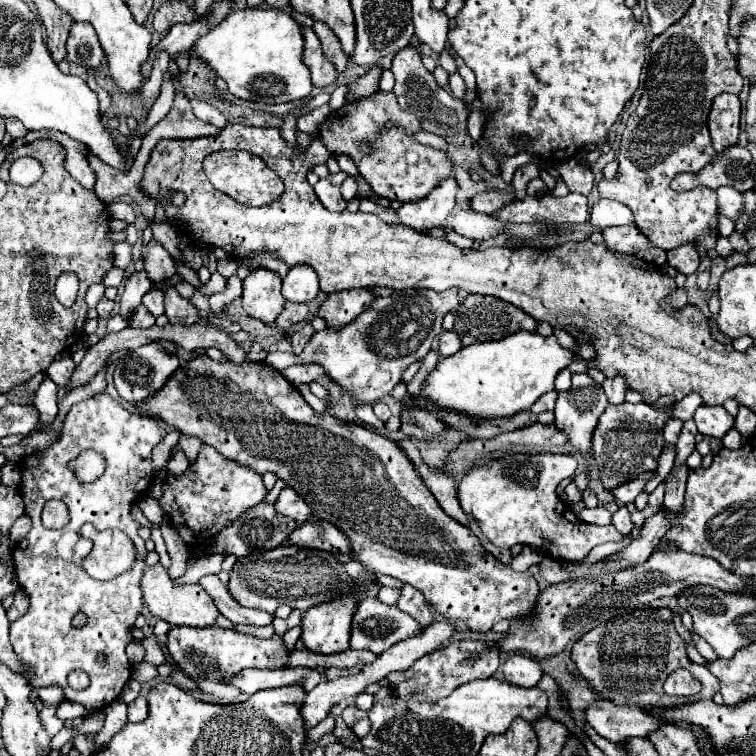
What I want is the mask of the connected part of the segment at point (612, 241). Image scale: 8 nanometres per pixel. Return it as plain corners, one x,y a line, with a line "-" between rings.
632,225
632,227
610,227
604,233
604,243
612,247
614,251
622,253
636,253
640,259
650,261
654,265
666,265
666,251
654,247
642,231

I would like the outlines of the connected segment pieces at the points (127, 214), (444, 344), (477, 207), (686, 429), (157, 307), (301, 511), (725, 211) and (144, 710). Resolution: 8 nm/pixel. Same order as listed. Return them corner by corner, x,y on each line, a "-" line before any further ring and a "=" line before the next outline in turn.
114,202
107,207
110,217
118,220
123,220
128,224
134,223
135,213
133,208
124,202
=
446,331
442,337
440,337
440,355
442,357
450,357
454,355
456,351
462,349
462,341
458,337
458,333
454,331
=
490,189
490,191
474,195
474,199
468,203
468,207
472,211
476,211
476,213
492,215
498,209
502,209
502,205
508,205
510,201
516,201
516,193
514,191
496,191
496,189
=
693,419
684,422
680,437
676,444
674,467
682,467
682,465
686,463
686,459
696,448
695,436
697,433
697,427
=
150,289
150,293
146,293
146,297
142,297
142,305
154,315
162,315
164,313
164,291
160,289
=
286,487
280,493
280,497
276,501
276,509
278,509
278,513
288,515
288,517
296,519
298,523
308,521
312,517
312,513
314,513
310,509
310,505
306,505
306,501
302,501
302,497
298,497
298,493
294,493
294,489
290,489
290,487
=
718,187
716,193
718,193
718,213
736,219
742,209
742,193
730,187
=
140,695
128,705
128,721
138,723
138,721
144,721
146,717
148,717
148,703
146,703
146,697

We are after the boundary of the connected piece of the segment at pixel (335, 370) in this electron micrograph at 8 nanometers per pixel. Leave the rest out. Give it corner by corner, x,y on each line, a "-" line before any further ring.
456,288
442,292
430,289
394,291
390,297
374,299
374,303
344,329
314,333
300,355
270,353
266,363
278,371
294,363
318,363
324,367
330,381
352,397
354,405
376,403
400,383
410,363
422,359
430,351
434,337
442,333
444,315
459,305

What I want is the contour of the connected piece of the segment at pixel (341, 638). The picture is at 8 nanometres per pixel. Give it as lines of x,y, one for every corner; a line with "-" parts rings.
338,597
326,605
312,607
302,619
302,643
312,653
340,653
348,649
350,619
358,597

